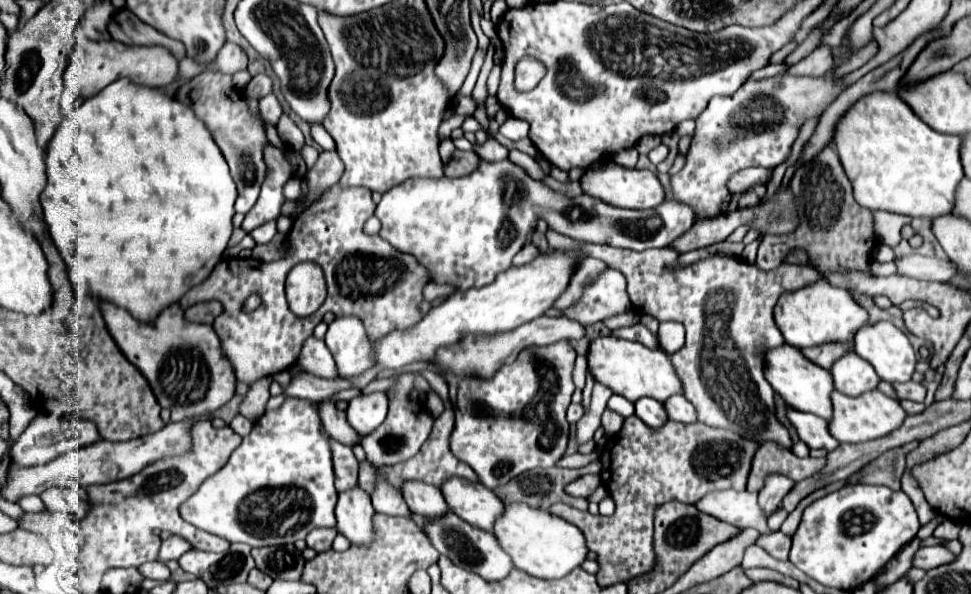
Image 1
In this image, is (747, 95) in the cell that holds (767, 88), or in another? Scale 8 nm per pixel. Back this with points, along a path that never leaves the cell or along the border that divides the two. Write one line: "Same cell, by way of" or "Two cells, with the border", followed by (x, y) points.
Same cell, by way of (757, 90)

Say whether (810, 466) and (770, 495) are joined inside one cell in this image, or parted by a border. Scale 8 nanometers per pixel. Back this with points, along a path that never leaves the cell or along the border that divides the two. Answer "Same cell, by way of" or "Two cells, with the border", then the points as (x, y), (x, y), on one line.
Two cells, with the border (758, 492), (765, 486), (765, 481), (769, 475), (785, 475), (785, 477), (792, 479), (794, 484)

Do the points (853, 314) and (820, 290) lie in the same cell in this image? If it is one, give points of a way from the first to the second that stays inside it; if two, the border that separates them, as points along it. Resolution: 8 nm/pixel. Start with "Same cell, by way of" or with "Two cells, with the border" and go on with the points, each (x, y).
Same cell, by way of (837, 298)

